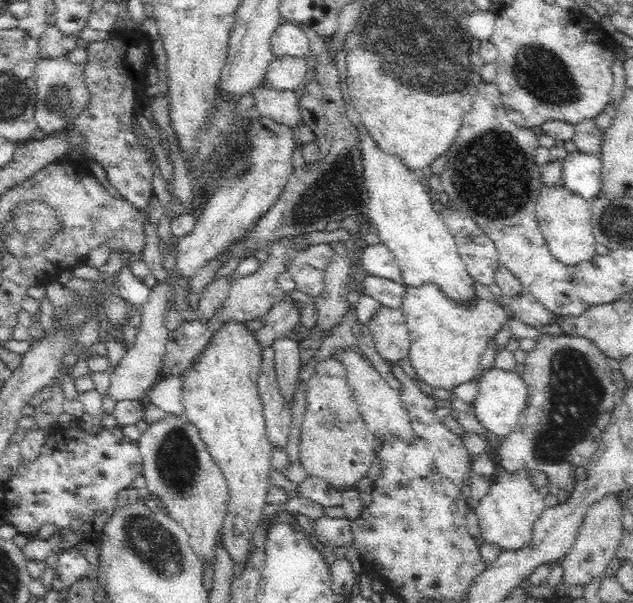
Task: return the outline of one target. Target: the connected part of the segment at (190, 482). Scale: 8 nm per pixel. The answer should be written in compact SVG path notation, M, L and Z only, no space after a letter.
M160 413L153 424L147 426L137 441L143 459L143 474L146 486L151 493L158 495L167 514L176 520L189 535L189 544L195 554L203 560L214 560L214 538L219 535L222 528L226 499L226 478L221 470L221 465L213 453L209 451L201 431L193 424L185 413Z

